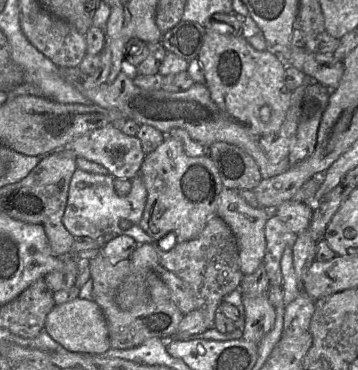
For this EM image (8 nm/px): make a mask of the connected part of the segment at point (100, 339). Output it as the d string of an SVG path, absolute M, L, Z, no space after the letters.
M77 297L72 301L55 305L46 317L44 329L55 342L69 352L103 354L110 348L105 317L93 300Z

